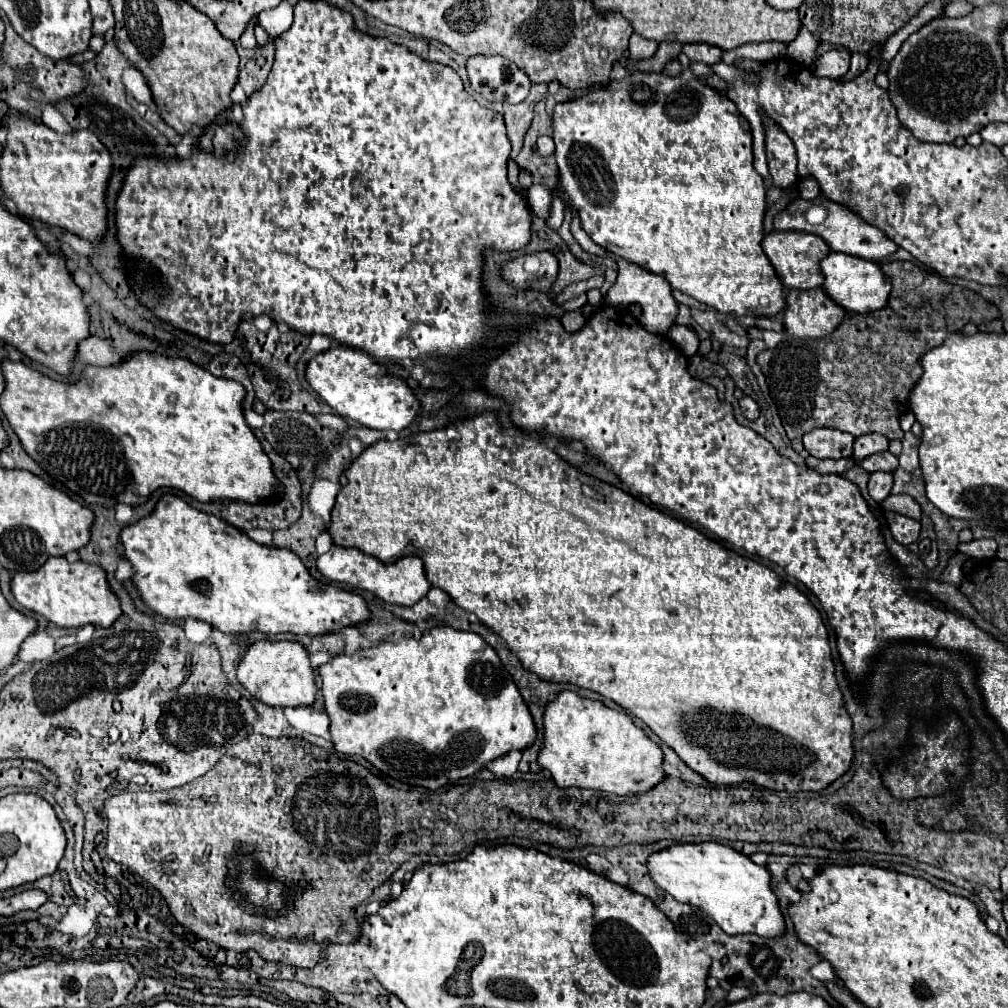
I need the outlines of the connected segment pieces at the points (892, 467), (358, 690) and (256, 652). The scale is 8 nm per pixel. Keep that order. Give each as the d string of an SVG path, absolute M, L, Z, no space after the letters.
M889 450L873 454L871 458L865 458L863 462L859 462L867 472L889 472L895 474L895 470L899 468L899 460L897 456L893 456Z
M435 626L431 628L427 634L423 634L419 640L415 640L413 636L401 636L395 642L381 642L379 646L373 648L361 648L355 654L337 654L333 656L327 664L321 664L317 668L319 678L321 678L321 692L323 692L323 700L325 700L325 712L331 720L331 742L335 746L337 752L341 754L357 754L361 758L365 758L367 762L371 762L377 770L381 770L383 774L411 784L411 786L425 786L431 790L439 790L443 786L451 786L455 784L459 778L467 778L473 776L475 772L479 772L481 768L485 768L487 762L507 754L509 750L525 750L535 742L535 724L533 718L529 714L529 708L525 706L511 674L503 668L499 656L495 654L495 650L475 632L457 632L453 628L445 628L445 626Z
M257 640L251 644L237 664L237 680L243 688L273 708L307 706L315 702L315 674L309 664L309 654L299 642L291 640Z

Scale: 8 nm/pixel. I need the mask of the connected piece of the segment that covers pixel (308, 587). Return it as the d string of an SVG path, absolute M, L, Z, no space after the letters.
M161 494L153 512L135 524L121 530L123 556L133 566L133 584L139 592L141 602L155 614L169 620L197 618L211 624L223 634L243 632L293 632L293 634L329 634L345 626L369 620L367 602L353 592L337 586L319 584L311 578L299 556L291 550L263 546L249 540L241 530L223 522L217 516L209 516L191 508L185 500L175 494Z

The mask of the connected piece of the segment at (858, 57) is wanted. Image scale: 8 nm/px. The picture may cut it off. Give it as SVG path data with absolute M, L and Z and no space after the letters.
M853 54L851 56L851 68L849 68L849 72L843 78L839 78L839 82L847 82L847 80L853 80L855 76L863 74L867 64L869 64L869 56L867 54Z

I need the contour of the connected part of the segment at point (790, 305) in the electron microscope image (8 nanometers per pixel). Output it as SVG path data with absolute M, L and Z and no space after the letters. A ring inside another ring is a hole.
M823 288L787 292L787 306L783 310L783 326L785 326L787 336L793 336L793 338L825 338L841 324L843 316L845 316L845 310L841 306L835 306L825 296Z

